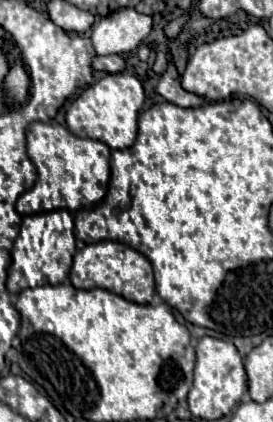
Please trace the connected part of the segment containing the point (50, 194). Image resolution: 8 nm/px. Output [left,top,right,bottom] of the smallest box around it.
[16,121,110,215]

